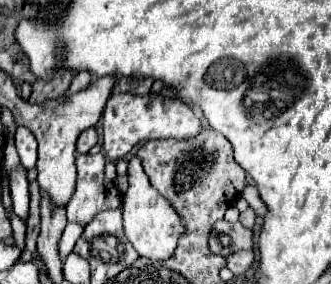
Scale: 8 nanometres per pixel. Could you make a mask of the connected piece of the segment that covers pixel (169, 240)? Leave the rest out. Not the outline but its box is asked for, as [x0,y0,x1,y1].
[123,156,185,260]

